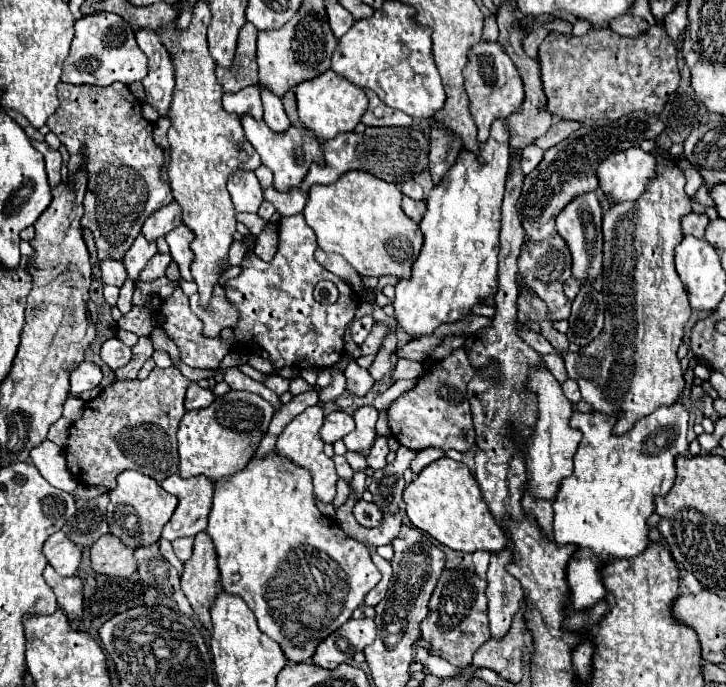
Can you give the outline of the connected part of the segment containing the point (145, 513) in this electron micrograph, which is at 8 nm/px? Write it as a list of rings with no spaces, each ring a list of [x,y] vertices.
[[[133,469],[121,471],[117,477],[117,487],[109,491],[109,505],[107,505],[109,531],[131,547],[145,547],[157,543],[163,525],[171,519],[171,513],[175,511],[175,505],[177,497],[163,491],[163,487],[155,479],[137,473]]]

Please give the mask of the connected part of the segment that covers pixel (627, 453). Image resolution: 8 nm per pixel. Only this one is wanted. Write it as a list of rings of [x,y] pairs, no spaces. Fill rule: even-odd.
[[[677,399],[673,405],[669,407],[659,407],[655,413],[647,415],[645,419],[641,419],[639,423],[635,423],[633,429],[629,429],[627,433],[623,435],[615,435],[613,433],[613,427],[615,427],[615,421],[617,417],[615,415],[605,415],[605,413],[599,413],[599,411],[587,411],[587,413],[581,413],[579,409],[571,415],[569,419],[569,425],[573,429],[579,429],[581,431],[581,441],[579,441],[579,447],[577,447],[577,453],[573,455],[573,473],[571,477],[565,477],[559,485],[559,491],[557,491],[557,497],[555,497],[555,503],[553,503],[553,513],[555,513],[555,521],[553,521],[553,539],[559,543],[559,545],[577,545],[577,553],[573,555],[573,559],[569,561],[569,567],[567,567],[567,583],[569,583],[569,589],[571,589],[571,605],[569,609],[587,609],[595,603],[599,603],[607,593],[605,593],[605,587],[601,583],[601,573],[599,569],[603,567],[603,561],[607,561],[609,557],[635,557],[639,555],[645,547],[647,547],[647,541],[649,541],[649,531],[647,531],[647,517],[653,513],[653,497],[655,495],[667,495],[671,485],[673,485],[673,479],[675,479],[675,457],[677,455],[689,455],[689,443],[687,443],[687,421],[689,421],[689,413],[685,409],[685,405],[681,403],[681,399]]]

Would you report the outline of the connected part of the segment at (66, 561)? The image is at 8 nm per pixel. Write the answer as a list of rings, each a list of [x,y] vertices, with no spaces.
[[[57,531],[51,535],[45,545],[43,545],[43,555],[47,563],[61,575],[61,577],[71,577],[75,575],[79,561],[81,561],[81,549],[71,545],[65,533]]]

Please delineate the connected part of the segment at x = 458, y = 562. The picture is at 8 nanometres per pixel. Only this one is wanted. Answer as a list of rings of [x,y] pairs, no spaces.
[[[445,549],[445,557],[447,557],[447,567],[443,569],[443,573],[441,573],[441,577],[439,577],[435,589],[433,589],[433,595],[429,599],[429,615],[421,623],[421,637],[431,643],[431,655],[443,657],[455,667],[469,667],[471,659],[473,659],[473,653],[489,639],[487,597],[485,597],[487,581],[477,577],[473,561],[471,561],[471,555]]]

